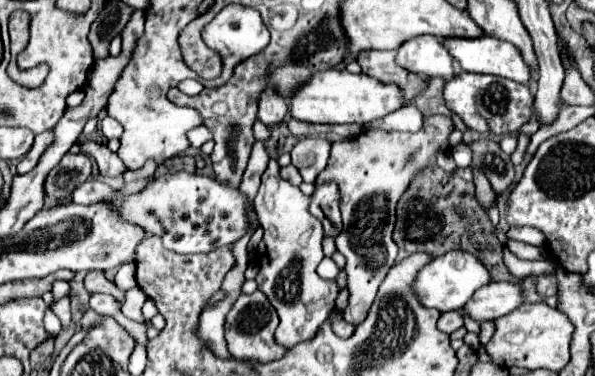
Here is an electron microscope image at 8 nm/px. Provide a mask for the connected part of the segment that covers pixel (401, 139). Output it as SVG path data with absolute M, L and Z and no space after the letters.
M428 116L420 132L384 132L368 130L360 136L332 142L328 166L318 174L314 186L336 182L340 188L340 212L344 230L336 236L336 248L346 258L350 302L342 312L350 324L360 324L366 318L370 304L378 292L390 266L396 262L398 246L392 240L396 202L406 190L406 184L418 170L434 162L436 150L448 150L448 136L454 130L446 116Z

